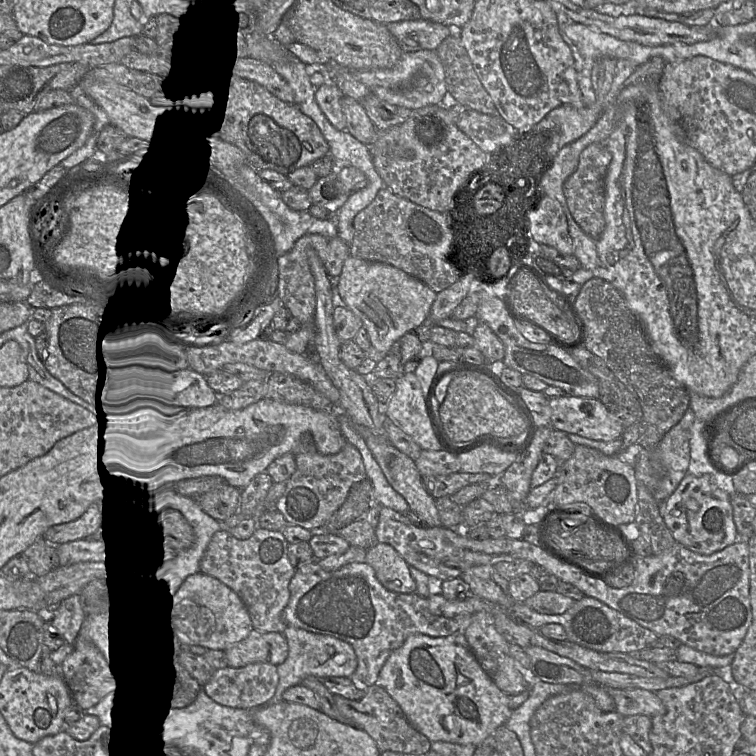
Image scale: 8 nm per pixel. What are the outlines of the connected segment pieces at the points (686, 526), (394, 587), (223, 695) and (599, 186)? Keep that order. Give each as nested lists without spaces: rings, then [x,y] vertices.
[[[687,473],[674,492],[660,503],[660,515],[677,543],[701,555],[710,555],[735,543],[739,536],[733,520],[729,485],[719,487],[713,476]]]
[[[376,542],[366,550],[365,563],[375,572],[379,582],[389,591],[415,593],[416,583],[409,565],[389,544]]]
[[[252,663],[243,667],[226,666],[215,670],[205,682],[205,690],[211,698],[227,707],[254,709],[269,703],[279,681],[277,666],[270,663]]]
[[[605,142],[592,143],[581,152],[576,170],[564,182],[564,194],[574,219],[594,240],[599,239],[606,226],[606,176],[611,160],[612,153]]]

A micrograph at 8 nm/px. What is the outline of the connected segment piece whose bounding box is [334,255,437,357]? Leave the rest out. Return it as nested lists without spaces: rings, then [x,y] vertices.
[[[349,255],[340,276],[334,279],[337,300],[362,321],[374,355],[384,357],[392,344],[427,321],[437,293],[419,279],[390,264],[367,261]]]

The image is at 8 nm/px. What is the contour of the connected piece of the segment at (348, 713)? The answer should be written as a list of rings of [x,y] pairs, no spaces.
[[[376,683],[367,686],[365,695],[359,700],[349,700],[334,695],[338,711],[347,725],[365,731],[376,743],[378,750],[402,754],[427,755],[431,749],[429,739],[420,733],[405,717],[399,705]]]

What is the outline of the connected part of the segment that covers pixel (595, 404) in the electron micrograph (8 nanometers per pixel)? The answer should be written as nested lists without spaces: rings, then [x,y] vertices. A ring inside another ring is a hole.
[[[566,395],[550,398],[549,403],[553,429],[604,442],[622,436],[624,427],[599,399]]]

